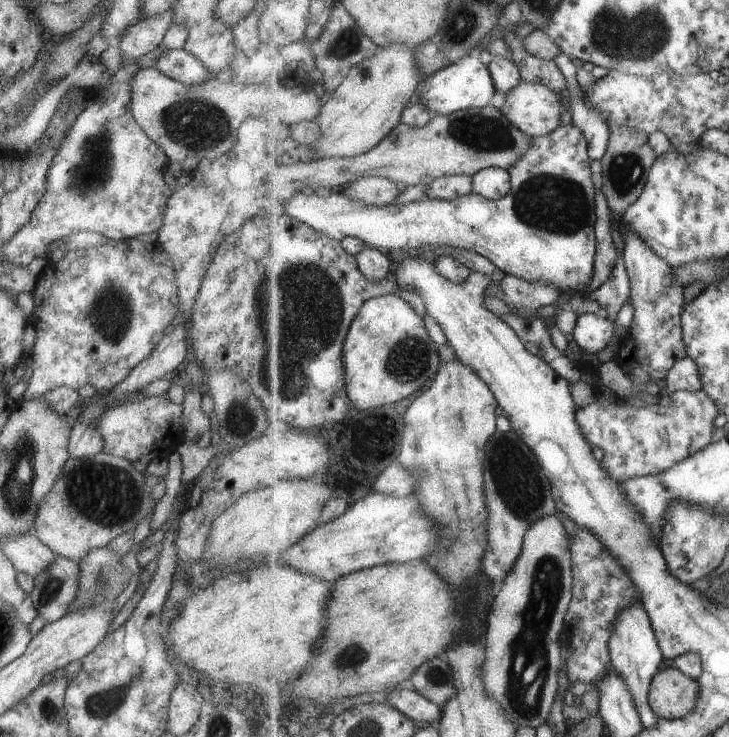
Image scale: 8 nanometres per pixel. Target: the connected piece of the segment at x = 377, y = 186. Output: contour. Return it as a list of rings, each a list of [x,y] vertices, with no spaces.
[[[368,176],[356,180],[341,191],[354,201],[370,205],[389,205],[402,191],[402,186],[385,177]]]

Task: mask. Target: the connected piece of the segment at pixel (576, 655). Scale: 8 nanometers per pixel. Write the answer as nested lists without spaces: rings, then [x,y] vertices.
[[[576,526],[575,536],[570,538],[574,587],[566,616],[566,628],[571,636],[565,670],[571,682],[584,682],[592,687],[613,669],[609,639],[617,617],[625,609],[641,602],[642,594],[600,537],[592,530]]]

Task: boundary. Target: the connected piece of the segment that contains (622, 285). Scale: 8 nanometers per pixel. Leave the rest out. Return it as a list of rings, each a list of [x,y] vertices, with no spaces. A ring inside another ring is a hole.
[[[618,256],[611,278],[601,288],[591,292],[589,298],[596,300],[606,311],[606,317],[615,322],[619,310],[629,302],[632,293],[632,280],[626,267],[625,257]]]

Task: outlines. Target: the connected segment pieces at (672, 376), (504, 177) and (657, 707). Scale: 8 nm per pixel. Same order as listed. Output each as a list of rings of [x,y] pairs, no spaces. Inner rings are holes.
[[[682,357],[672,366],[665,378],[664,393],[677,391],[701,391],[703,383],[700,377],[700,366],[693,357]]]
[[[487,167],[473,176],[473,193],[488,199],[506,197],[512,189],[512,178],[508,170],[499,167]]]
[[[677,667],[661,669],[650,689],[650,703],[659,718],[687,717],[696,709],[700,688],[698,679],[687,676]]]

